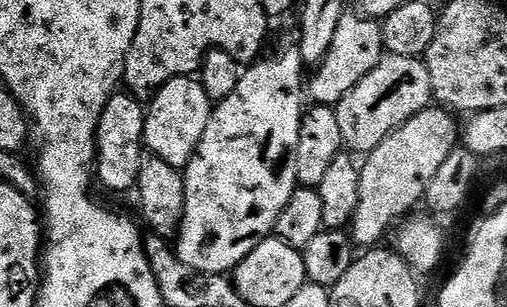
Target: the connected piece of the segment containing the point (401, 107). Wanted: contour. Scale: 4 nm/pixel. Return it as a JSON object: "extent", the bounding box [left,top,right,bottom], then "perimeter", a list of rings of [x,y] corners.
{"extent":[334,53,433,155],"perimeter":[[[388,53],[377,63],[374,71],[370,71],[370,75],[366,75],[366,79],[362,79],[362,83],[358,83],[358,87],[354,87],[354,91],[346,94],[334,108],[345,146],[353,154],[367,155],[382,143],[382,139],[429,108],[433,101],[430,71],[426,71],[423,60]]]}

